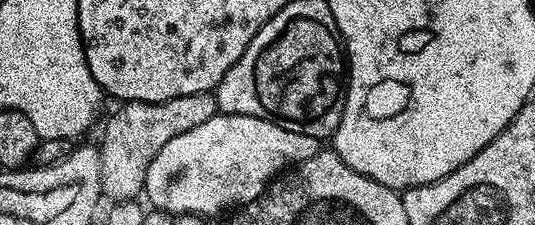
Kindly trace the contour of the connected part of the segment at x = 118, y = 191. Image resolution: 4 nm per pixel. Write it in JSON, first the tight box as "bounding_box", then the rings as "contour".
{"bounding_box":[101,91,218,200],"contour":[[[213,91],[191,93],[187,97],[175,97],[162,103],[126,103],[105,123],[105,132],[101,135],[101,193],[106,200],[136,200],[145,190],[147,169],[151,161],[179,133],[203,125],[213,115],[218,114],[217,97]]]}

